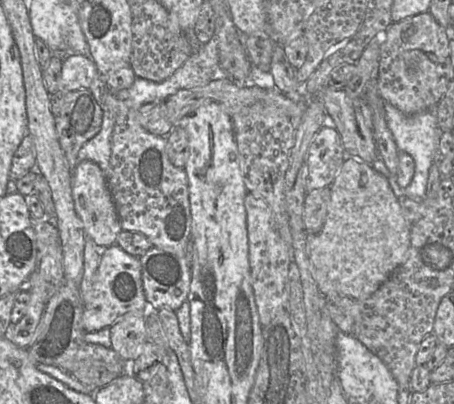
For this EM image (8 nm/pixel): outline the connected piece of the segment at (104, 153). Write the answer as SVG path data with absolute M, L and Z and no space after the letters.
M109 109L103 111L100 131L81 147L77 155L77 163L84 160L92 161L100 167L105 175L111 158L114 125L114 114Z

